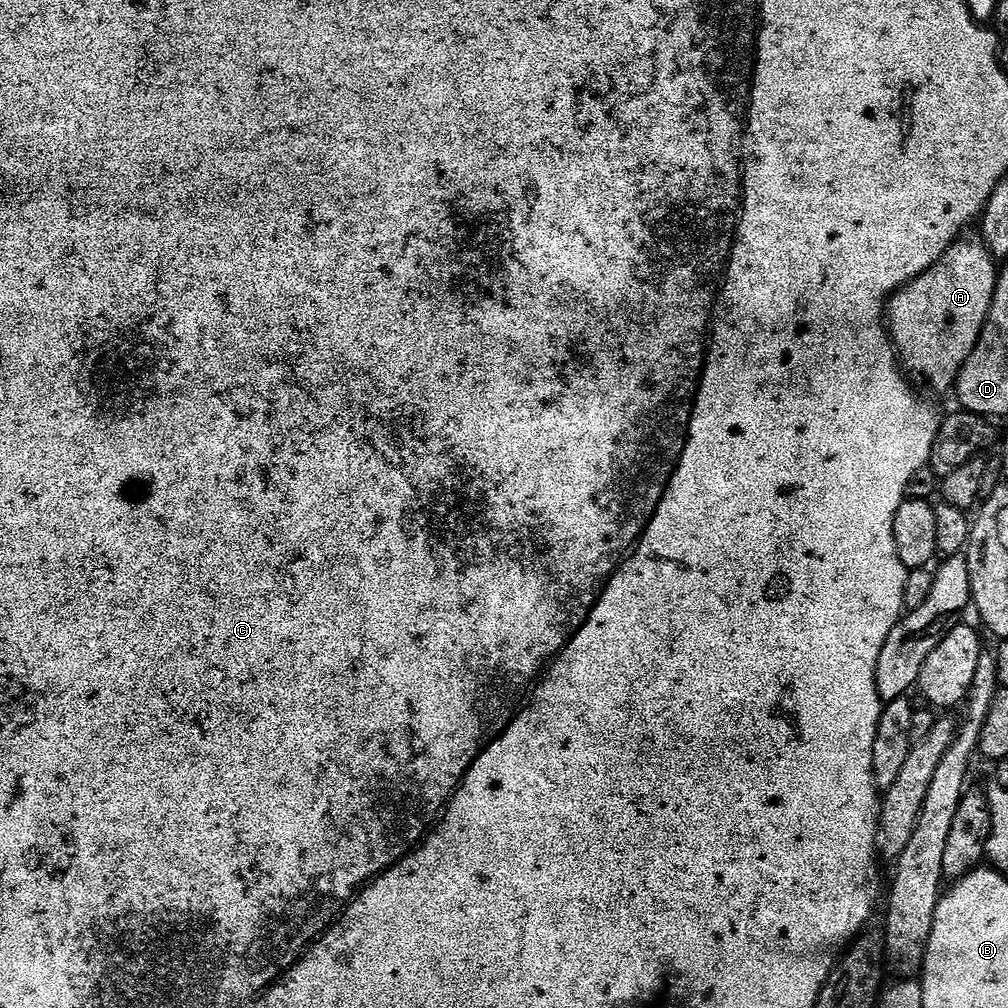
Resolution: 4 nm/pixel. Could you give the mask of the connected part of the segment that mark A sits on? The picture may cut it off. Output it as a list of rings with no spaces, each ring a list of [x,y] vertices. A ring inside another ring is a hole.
[[[957,238],[932,267],[909,280],[903,288],[897,288],[886,304],[886,328],[903,367],[909,373],[912,371],[914,375],[921,376],[930,387],[937,388],[940,392],[947,388],[949,391],[955,385],[962,366],[970,358],[982,334],[996,293],[998,264],[991,250],[983,239],[964,239]]]

